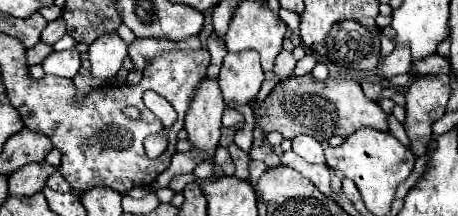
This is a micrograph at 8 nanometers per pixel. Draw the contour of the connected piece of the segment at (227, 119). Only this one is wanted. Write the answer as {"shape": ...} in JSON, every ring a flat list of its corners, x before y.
{"shape":[[226,108,222,116,222,125,225,127,233,127,243,123,244,117,235,109]]}

